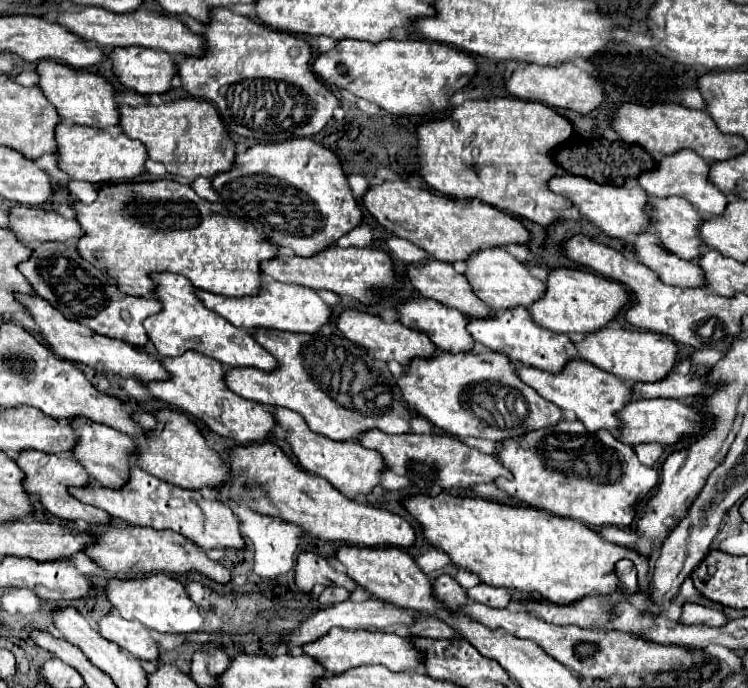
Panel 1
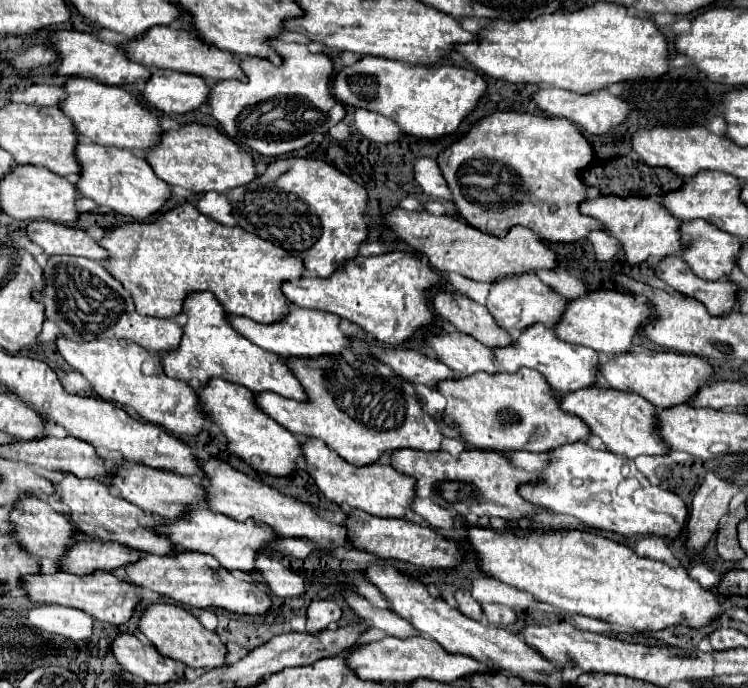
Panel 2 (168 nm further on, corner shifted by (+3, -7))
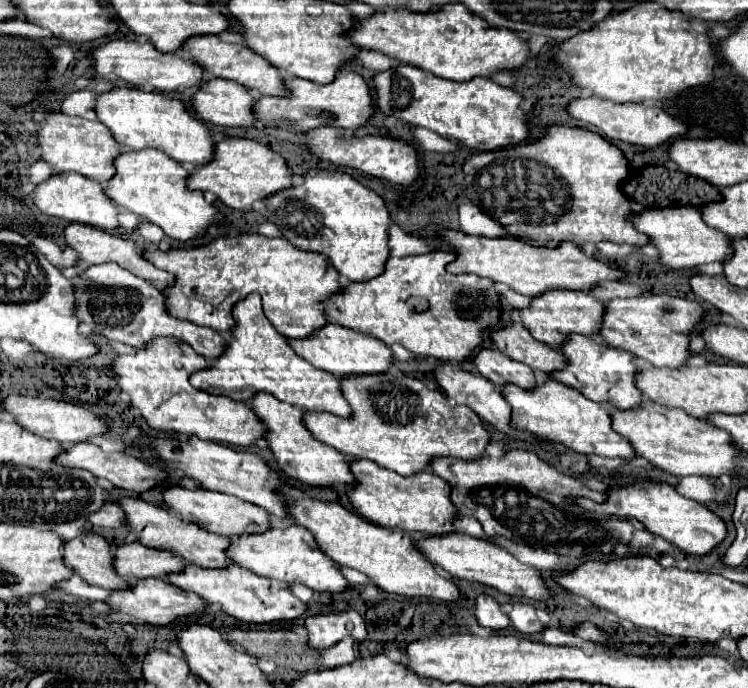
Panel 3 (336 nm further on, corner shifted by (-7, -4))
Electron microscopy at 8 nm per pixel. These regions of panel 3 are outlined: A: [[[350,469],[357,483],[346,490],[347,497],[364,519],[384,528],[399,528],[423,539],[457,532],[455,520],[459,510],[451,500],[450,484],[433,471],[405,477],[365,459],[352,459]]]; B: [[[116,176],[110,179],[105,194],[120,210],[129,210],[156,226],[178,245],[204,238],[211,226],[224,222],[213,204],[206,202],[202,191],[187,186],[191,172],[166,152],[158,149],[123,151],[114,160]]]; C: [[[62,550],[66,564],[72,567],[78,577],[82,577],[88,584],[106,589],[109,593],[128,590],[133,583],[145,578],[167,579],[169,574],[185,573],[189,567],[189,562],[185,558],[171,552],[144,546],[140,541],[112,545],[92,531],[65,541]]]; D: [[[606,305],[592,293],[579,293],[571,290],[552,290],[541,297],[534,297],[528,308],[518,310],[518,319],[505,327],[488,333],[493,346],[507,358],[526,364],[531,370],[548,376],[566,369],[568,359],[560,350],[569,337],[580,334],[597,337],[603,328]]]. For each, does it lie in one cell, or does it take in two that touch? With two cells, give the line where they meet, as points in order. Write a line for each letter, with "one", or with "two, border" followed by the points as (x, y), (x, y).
A: one
B: one
C: two, border (113, 545), (114, 568), (118, 574), (132, 583)
D: two, border (517, 319), (523, 323), (533, 337), (559, 349)

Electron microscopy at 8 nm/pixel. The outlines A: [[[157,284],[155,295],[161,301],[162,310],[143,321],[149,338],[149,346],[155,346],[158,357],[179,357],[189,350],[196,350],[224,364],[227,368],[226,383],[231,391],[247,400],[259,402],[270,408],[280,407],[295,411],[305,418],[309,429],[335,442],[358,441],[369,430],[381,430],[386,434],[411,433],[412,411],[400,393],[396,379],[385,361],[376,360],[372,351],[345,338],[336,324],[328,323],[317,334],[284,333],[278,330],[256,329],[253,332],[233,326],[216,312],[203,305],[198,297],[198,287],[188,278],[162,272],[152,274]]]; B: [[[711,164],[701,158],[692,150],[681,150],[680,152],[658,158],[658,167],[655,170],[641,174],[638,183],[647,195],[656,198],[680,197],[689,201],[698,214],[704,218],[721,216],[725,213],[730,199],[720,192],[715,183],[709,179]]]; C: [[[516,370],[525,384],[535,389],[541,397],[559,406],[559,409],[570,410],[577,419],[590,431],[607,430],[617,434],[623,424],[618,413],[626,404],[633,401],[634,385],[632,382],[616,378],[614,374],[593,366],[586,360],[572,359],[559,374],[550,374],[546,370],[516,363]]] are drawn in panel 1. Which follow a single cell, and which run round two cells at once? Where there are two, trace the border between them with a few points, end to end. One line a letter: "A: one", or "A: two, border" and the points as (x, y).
A: two, border (253, 332), (252, 336), (276, 359), (278, 366), (271, 371), (256, 367), (227, 368)
B: one
C: one

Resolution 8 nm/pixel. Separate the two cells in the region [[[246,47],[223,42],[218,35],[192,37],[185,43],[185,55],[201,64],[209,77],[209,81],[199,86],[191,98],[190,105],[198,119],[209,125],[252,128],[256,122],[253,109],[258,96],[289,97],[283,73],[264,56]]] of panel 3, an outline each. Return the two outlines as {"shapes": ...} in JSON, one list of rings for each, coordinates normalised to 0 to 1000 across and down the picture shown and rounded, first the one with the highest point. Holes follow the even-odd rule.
{"shapes":[[[[291,51],[257,54],[247,63],[246,77],[255,87],[270,94],[274,108],[282,113],[294,113],[328,125],[344,140],[386,141],[386,129],[381,124],[381,110],[373,105],[353,81],[344,78],[334,68],[298,61]]],[[[282,113],[266,125],[255,142],[255,156],[265,173],[279,182],[307,186],[337,186],[344,137],[316,119]]]]}

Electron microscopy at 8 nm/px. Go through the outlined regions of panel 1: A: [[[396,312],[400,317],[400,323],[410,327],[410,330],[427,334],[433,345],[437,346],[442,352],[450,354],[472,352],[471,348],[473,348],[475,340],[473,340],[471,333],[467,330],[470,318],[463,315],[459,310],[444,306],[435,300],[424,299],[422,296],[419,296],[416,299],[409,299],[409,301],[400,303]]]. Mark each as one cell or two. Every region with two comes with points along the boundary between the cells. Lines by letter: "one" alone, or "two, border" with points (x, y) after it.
A: one

